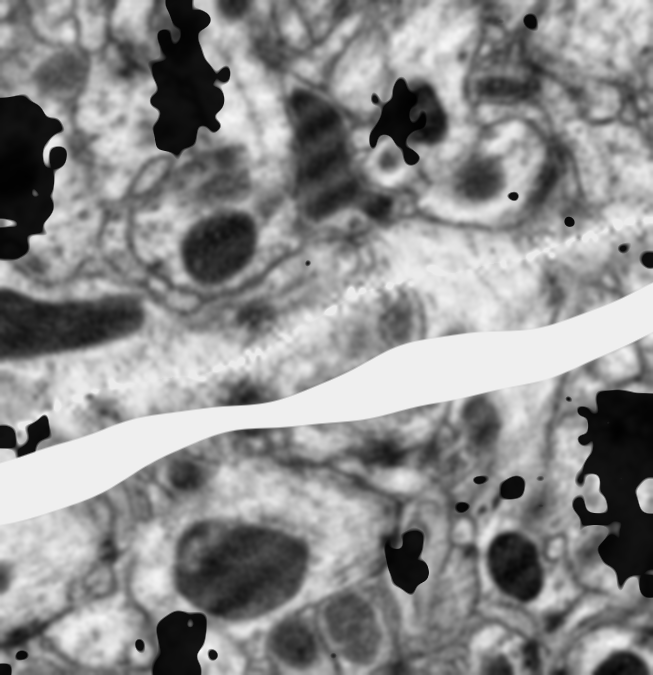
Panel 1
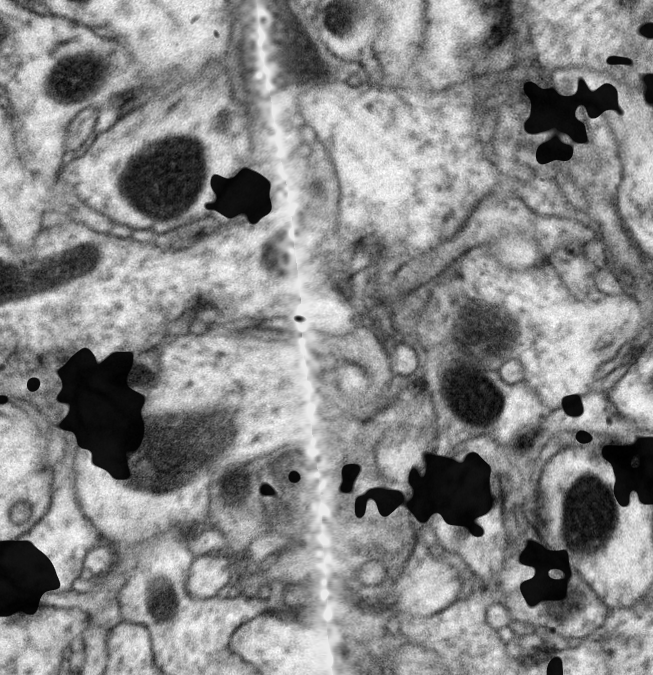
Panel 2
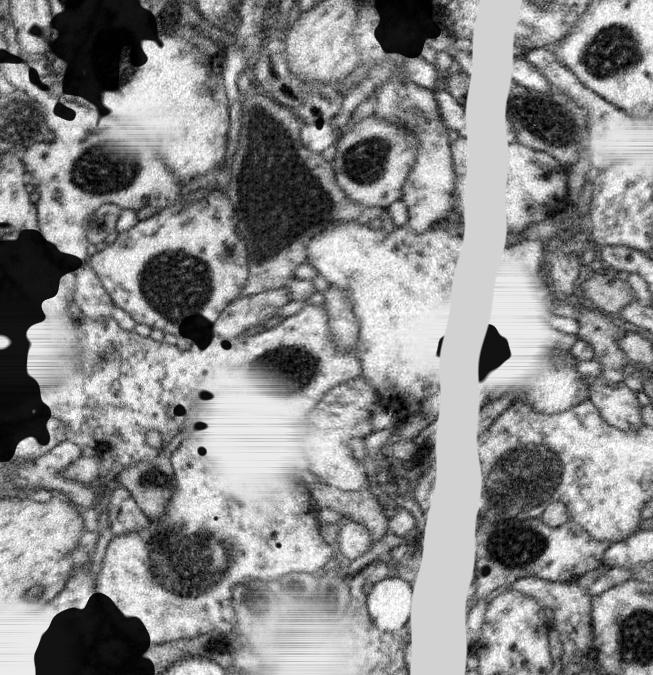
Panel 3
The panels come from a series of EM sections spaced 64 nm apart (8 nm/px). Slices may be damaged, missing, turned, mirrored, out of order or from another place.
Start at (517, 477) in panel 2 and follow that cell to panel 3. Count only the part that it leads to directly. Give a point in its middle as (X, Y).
(571, 605)

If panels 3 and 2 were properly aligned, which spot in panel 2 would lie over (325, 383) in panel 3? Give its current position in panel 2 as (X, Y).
(314, 236)

